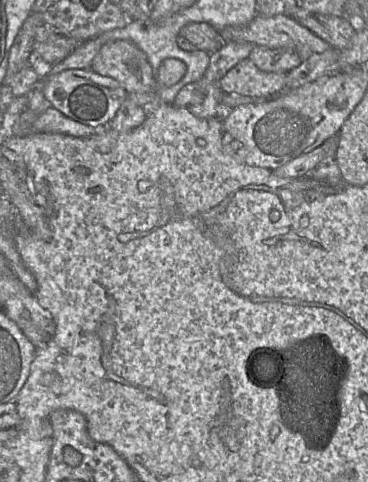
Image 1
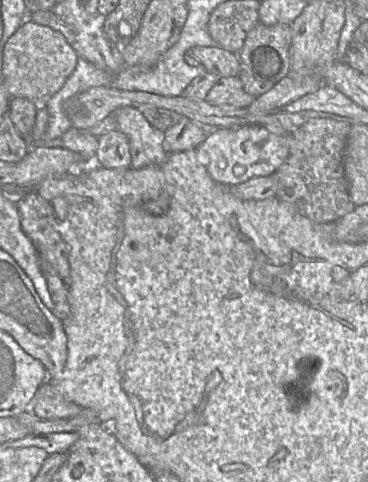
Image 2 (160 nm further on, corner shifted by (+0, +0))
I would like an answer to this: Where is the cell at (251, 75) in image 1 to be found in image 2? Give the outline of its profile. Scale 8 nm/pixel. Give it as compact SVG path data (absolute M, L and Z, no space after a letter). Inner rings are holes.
M235 76L219 78L206 95L205 100L214 106L248 108L254 99L253 96L244 91L239 76Z

